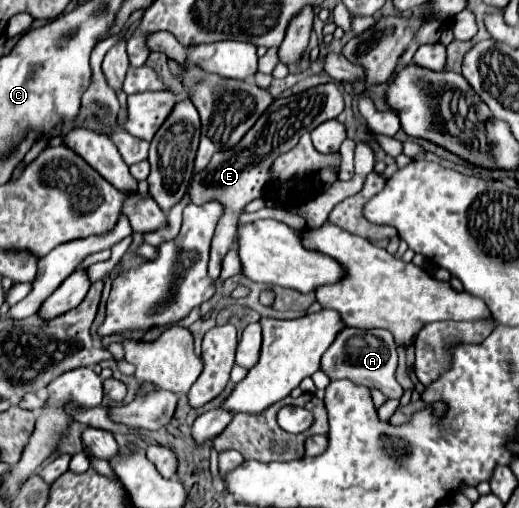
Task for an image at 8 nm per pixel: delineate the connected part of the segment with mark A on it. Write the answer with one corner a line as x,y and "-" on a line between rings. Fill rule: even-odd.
346,327
340,331
336,341
330,345
330,349
322,357
322,371
334,381
334,379
348,379
356,385
364,387
376,387
380,389
388,399
402,397
402,387
396,381
396,369
398,369
398,353
392,333
384,329
354,329

